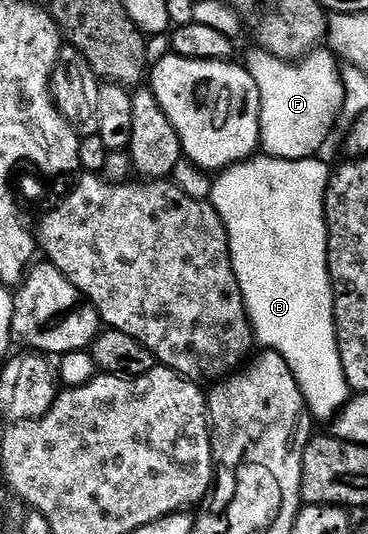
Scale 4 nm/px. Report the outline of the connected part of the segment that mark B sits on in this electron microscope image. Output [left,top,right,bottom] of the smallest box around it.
[208,154,352,421]

